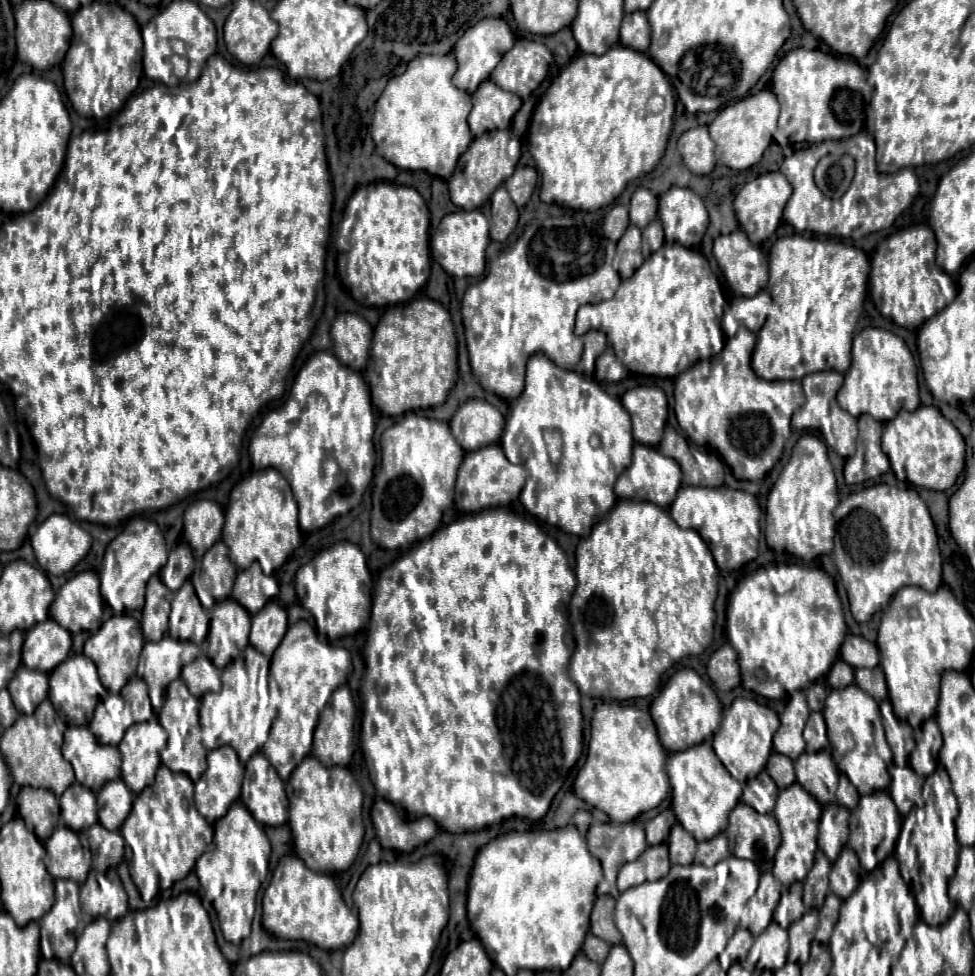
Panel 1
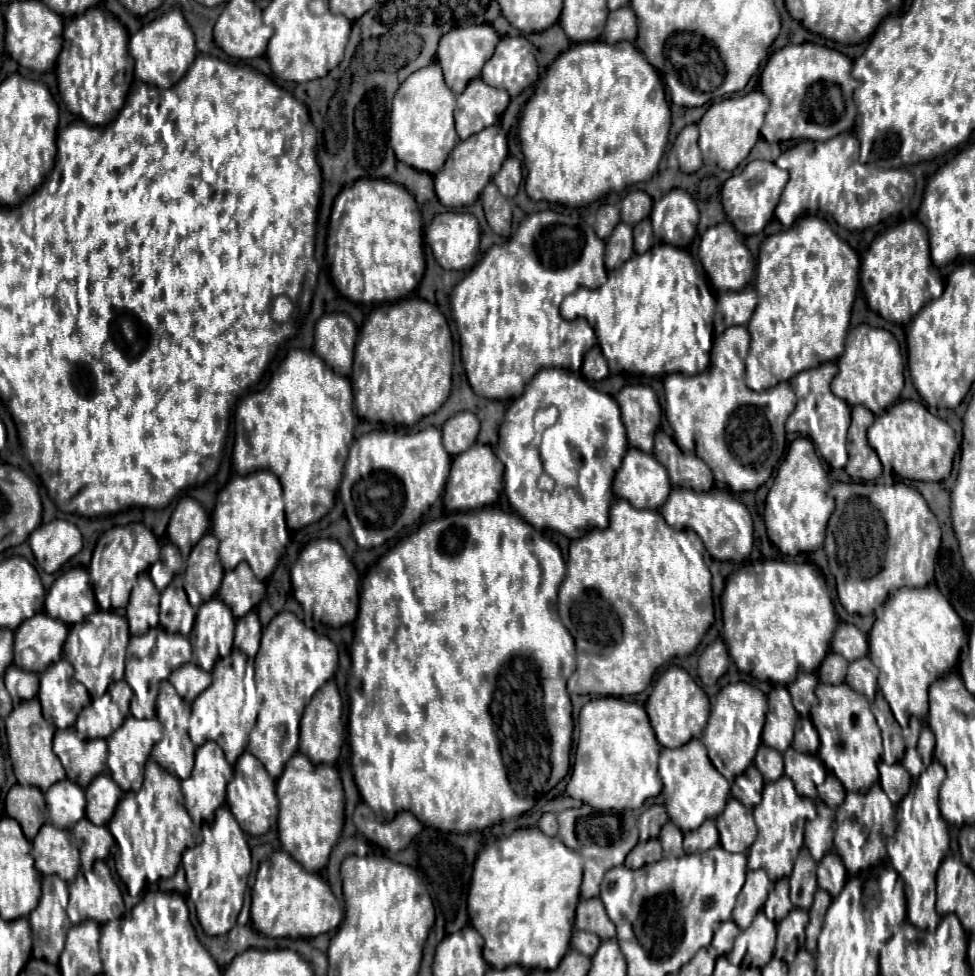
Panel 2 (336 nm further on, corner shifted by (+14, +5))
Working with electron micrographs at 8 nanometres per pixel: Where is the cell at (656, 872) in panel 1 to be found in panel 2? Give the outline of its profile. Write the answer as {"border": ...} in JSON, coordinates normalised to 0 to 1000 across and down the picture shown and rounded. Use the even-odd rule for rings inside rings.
{"border":[[[670,859],[670,861],[664,861],[664,863],[655,863],[655,865],[645,873],[645,877],[643,877],[643,881],[641,881],[641,887],[653,891],[653,889],[657,889],[657,887],[662,887],[662,885],[668,885],[668,883],[674,883],[674,881],[678,881],[678,879],[680,879],[680,875],[678,875],[678,865],[676,865],[674,859]]]}

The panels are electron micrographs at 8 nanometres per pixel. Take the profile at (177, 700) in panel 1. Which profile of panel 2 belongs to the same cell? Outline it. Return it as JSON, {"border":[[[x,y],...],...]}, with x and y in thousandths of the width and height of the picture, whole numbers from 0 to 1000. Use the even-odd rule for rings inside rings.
{"border":[[[169,697],[165,699],[163,715],[161,715],[161,738],[167,742],[167,758],[161,762],[155,770],[155,777],[173,793],[182,795],[184,799],[190,799],[196,795],[198,779],[200,779],[200,762],[196,760],[192,746],[194,746],[194,734],[196,734],[196,721],[192,721],[188,715],[182,713],[179,705]]]}

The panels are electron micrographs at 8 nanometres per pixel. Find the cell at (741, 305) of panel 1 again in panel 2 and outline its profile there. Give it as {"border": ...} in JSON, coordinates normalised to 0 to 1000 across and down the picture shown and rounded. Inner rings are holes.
{"border":[[[772,295],[758,299],[743,298],[736,301],[735,307],[732,339],[738,342],[750,334],[762,334],[768,330],[776,314],[776,299]]]}

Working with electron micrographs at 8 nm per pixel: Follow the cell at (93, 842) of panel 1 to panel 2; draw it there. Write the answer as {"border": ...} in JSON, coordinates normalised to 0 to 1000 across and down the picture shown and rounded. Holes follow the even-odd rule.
{"border":[[[89,838],[79,842],[79,846],[75,846],[72,856],[81,869],[84,890],[93,889],[97,881],[110,879],[116,863],[118,863],[116,857],[112,855],[110,846],[97,846]]]}

